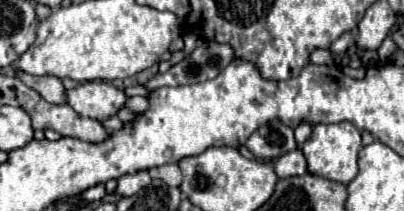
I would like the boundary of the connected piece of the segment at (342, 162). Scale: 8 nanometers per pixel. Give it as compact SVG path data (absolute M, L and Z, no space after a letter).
M350 122L340 124L316 124L312 136L304 142L302 152L308 160L308 172L314 176L322 176L326 180L334 180L340 184L348 184L358 174L358 152L362 148L360 130L356 130Z

